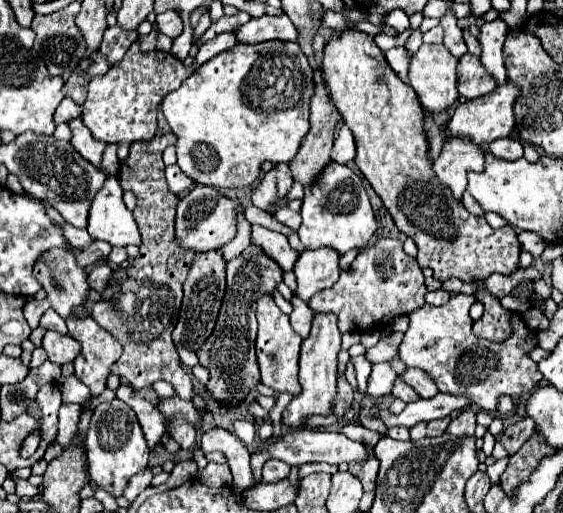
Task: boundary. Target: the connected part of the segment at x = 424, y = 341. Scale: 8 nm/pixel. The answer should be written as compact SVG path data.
M455 295L441 307L423 305L409 313L409 329L399 345L399 359L407 367L419 367L433 377L439 391L471 397L475 405L485 411L497 411L499 399L509 395L513 399L531 393L543 379L537 363L529 359L529 351L537 345L537 337L519 315L513 315L513 335L503 343L491 343L473 337L469 307L475 303L473 295Z

